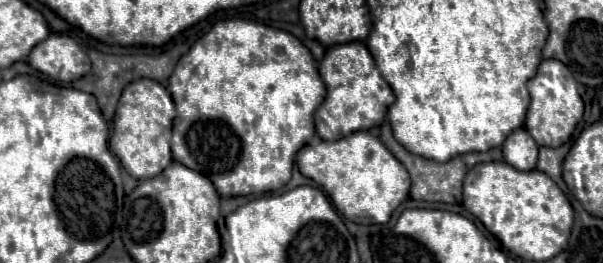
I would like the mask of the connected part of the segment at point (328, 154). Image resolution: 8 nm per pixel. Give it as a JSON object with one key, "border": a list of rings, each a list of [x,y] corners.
{"border":[[[356,131],[348,137],[342,137],[338,141],[318,141],[312,145],[306,145],[298,151],[296,155],[296,163],[298,169],[304,177],[312,179],[336,205],[336,209],[350,221],[354,223],[362,223],[362,225],[376,225],[376,223],[388,223],[394,209],[408,197],[410,191],[410,175],[406,175],[406,167],[402,167],[402,163],[398,163],[398,159],[394,159],[394,155],[390,155],[390,151],[386,149],[386,145],[370,135],[368,131]]]}

